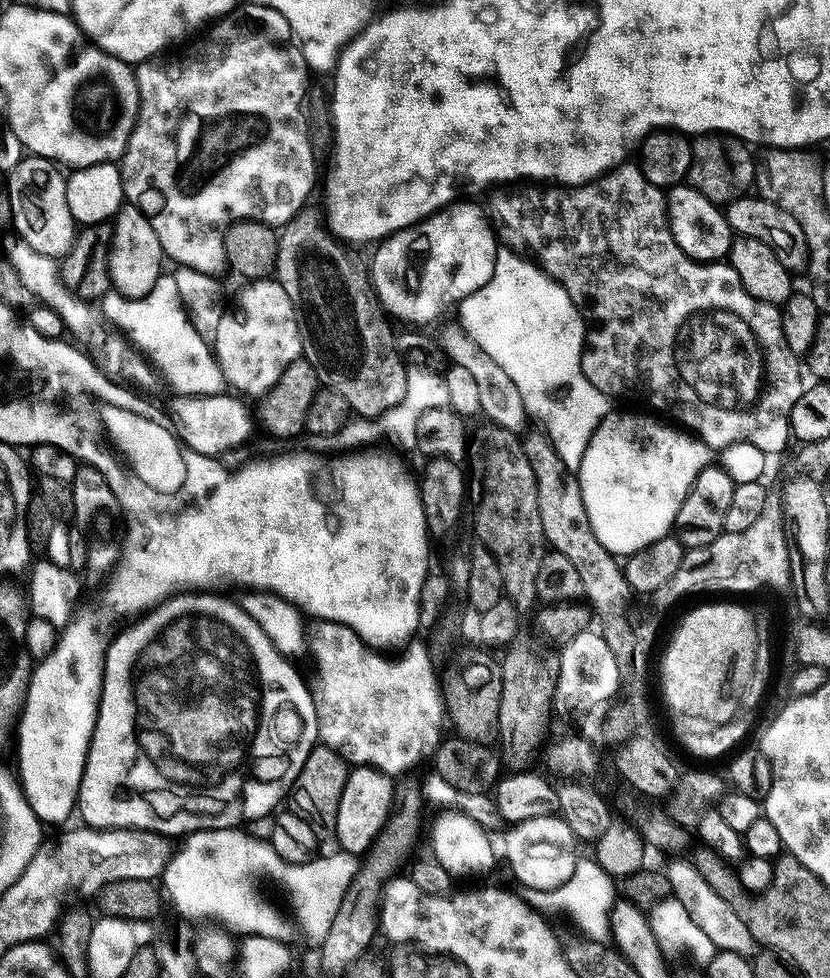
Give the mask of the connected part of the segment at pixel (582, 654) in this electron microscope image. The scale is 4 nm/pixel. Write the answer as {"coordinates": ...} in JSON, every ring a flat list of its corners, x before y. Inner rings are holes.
{"coordinates":[[596,630,578,634,559,649,555,703,564,712,572,712,575,708,592,710,597,707,595,704,607,705,620,688,620,676,620,663,614,658,614,650,606,646,603,635]]}

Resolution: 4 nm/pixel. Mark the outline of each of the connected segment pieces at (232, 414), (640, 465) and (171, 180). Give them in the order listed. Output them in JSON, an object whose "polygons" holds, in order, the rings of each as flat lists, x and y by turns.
{"polygons":[[[180,394,177,395,175,398,177,398,176,402,172,406,172,416,174,419,176,419,176,424,174,423,174,431,177,436,180,437,180,443,185,444,187,448,190,450,194,450,198,454,202,454,203,456,214,456,217,458,223,457,223,452,228,452,231,450,231,448,240,448,243,446,244,443,247,442,248,439,252,436,252,420,254,424,254,416,252,413,252,416,250,413,248,413,248,408,243,399,239,395,236,394,219,394,219,395,195,395,195,394]],[[612,410,597,426,586,446,585,456,578,469,582,502,586,502,586,514,598,542,602,542,602,546,606,546,606,550,617,558,633,556,638,550,658,542,658,538,673,531,676,515,688,497,692,483,703,468,709,467,711,460,708,459,714,456,713,449,706,447,701,440,668,424,659,424,636,412,620,413]],[[258,2,243,4,233,8,227,16,221,16,219,20,215,21,203,33,205,36,185,56,180,56,177,60,153,58,143,60,140,64,135,65,134,71,140,95,140,113,130,136,130,142,118,161,124,187,124,199,138,210,142,210,142,214,146,214,150,226,154,226,154,234,158,234,158,242,162,242,165,257,171,263,173,260,176,266,193,268,211,277,215,277,216,272,225,271,224,229,233,220,260,220,264,224,273,226,287,225,288,221,294,220,300,215,302,206,304,206,300,204,307,202,312,187,315,184,317,187,318,184,318,172,316,176,317,153,308,137,306,97,310,87,310,79,308,80,310,69,304,61,303,47,290,30,290,22,286,22,286,18,282,18,282,14,278,14,278,10,274,10,270,6,262,6]]]}

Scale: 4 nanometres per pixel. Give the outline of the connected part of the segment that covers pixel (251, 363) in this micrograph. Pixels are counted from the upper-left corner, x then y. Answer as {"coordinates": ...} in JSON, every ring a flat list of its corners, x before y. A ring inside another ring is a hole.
{"coordinates":[[258,278,251,284,242,294,244,313,240,320,223,317,214,353,224,383,233,393,244,398,263,398,274,382,282,378,282,370,286,370,290,362,301,359,304,343,300,337,296,307,280,282,274,278]]}

